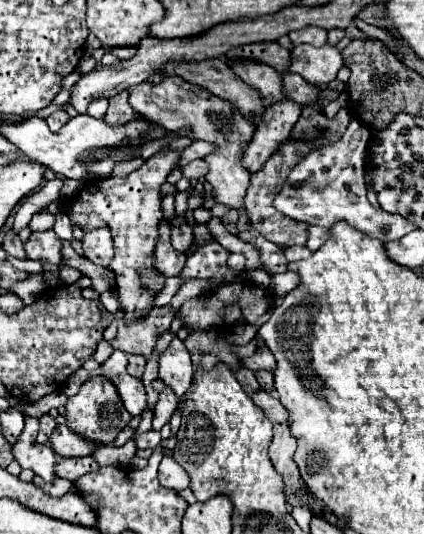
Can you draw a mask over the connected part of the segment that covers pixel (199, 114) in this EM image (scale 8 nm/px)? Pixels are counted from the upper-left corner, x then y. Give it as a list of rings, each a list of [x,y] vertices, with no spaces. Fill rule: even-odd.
[[[162,77],[160,83],[142,81],[134,87],[130,87],[128,93],[130,93],[130,97],[128,97],[130,107],[136,113],[140,113],[144,119],[158,123],[168,131],[180,131],[186,125],[190,125],[192,129],[186,133],[188,137],[216,143],[220,149],[216,153],[204,157],[204,161],[210,167],[206,181],[214,189],[212,197],[216,203],[222,203],[230,209],[246,211],[244,197],[246,197],[246,189],[250,185],[250,173],[242,165],[242,155],[244,155],[244,149],[250,145],[250,139],[252,139],[256,127],[250,121],[242,119],[242,115],[238,115],[238,109],[234,109],[232,103],[214,97],[212,93],[208,93],[202,87],[196,89],[182,77]]]

